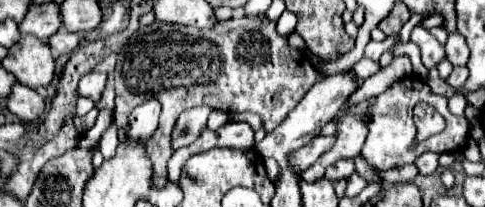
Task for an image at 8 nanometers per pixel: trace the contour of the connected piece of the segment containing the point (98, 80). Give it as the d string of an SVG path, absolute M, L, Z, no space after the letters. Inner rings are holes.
M93 70L81 78L77 90L81 96L89 96L89 98L93 98L93 102L99 102L101 94L105 90L105 84L107 84L107 74Z

